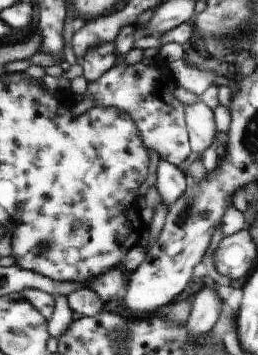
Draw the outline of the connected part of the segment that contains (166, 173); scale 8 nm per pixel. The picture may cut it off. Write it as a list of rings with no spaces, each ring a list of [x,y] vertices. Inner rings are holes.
[[[160,158],[156,169],[155,187],[163,203],[168,203],[170,206],[174,201],[178,201],[178,197],[187,187],[185,176],[186,173],[178,166]]]

